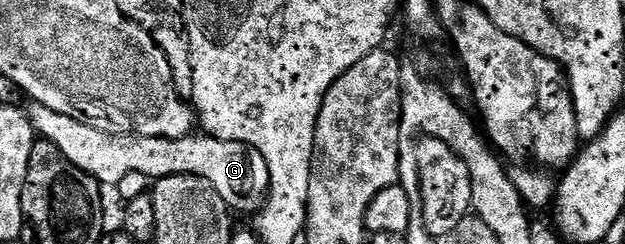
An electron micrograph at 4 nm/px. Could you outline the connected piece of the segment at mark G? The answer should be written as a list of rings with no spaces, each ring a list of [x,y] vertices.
[[[31,102],[28,107],[25,113],[30,118],[36,135],[57,144],[67,159],[96,178],[104,187],[118,187],[119,182],[129,176],[129,172],[141,172],[141,176],[149,180],[188,174],[209,180],[209,184],[221,192],[221,200],[225,200],[230,210],[238,213],[240,210],[250,216],[257,215],[263,209],[271,192],[265,156],[261,156],[261,152],[252,146],[210,136],[150,138],[136,134],[110,134],[89,128],[89,124],[73,120],[73,116],[61,116],[61,112],[53,112],[53,108],[45,108],[45,104],[40,102]]]

